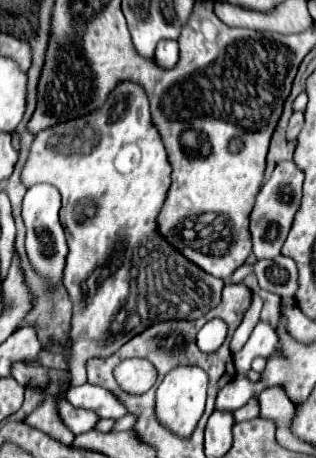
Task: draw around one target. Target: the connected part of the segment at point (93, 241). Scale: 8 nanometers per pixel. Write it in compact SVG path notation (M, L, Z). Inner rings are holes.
M119 82L115 86L113 92L109 92L109 98L105 100L105 104L101 108L97 108L97 112L91 112L87 116L81 116L81 118L75 118L75 120L67 120L67 122L59 122L43 132L39 132L35 136L35 142L31 146L31 152L29 152L29 158L23 166L23 174L21 174L21 180L23 184L29 188L37 182L47 182L47 184L53 184L59 188L61 192L61 198L63 198L63 208L61 208L61 224L63 228L67 230L67 246L69 246L69 254L67 254L67 262L65 262L65 288L69 292L69 298L73 302L73 330L71 330L71 352L73 352L73 358L71 358L71 386L79 386L79 384L85 384L87 382L87 374L85 374L85 360L91 358L91 356L111 356L113 352L117 352L131 336L135 336L135 332L143 332L147 326L155 324L155 322L167 322L167 320L185 320L185 314L187 314L187 290L189 290L189 274L183 266L177 264L177 280L171 280L171 296L163 296L163 300L157 304L157 318L139 318L135 314L131 314L129 308L121 308L125 302L127 302L127 296L129 296L129 270L131 270L131 258L133 258L133 250L141 244L141 240L145 238L145 234L151 234L153 228L157 228L157 214L161 212L161 206L165 204L165 192L169 190L171 186L171 166L169 166L169 154L165 150L165 144L161 142L161 136L159 136L159 130L157 126L153 126L153 120L151 120L151 112L149 112L149 98L145 94L145 88L141 88L139 84L135 82ZM113 332L129 332L125 334L125 340L115 340L115 334Z

